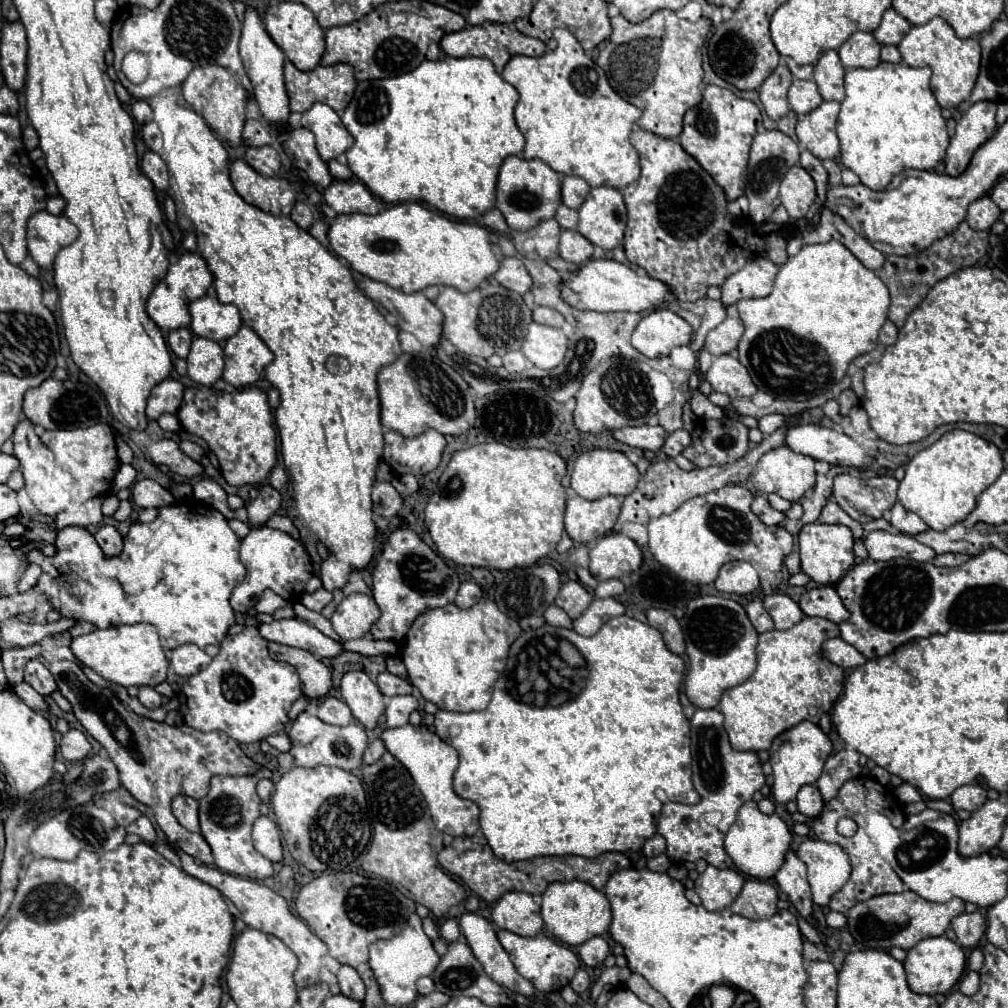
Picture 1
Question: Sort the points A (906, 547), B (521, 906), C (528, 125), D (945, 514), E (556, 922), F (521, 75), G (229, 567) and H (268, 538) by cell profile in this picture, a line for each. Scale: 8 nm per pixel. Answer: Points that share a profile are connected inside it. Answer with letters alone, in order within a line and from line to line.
A
B
C F
D
E
G
H

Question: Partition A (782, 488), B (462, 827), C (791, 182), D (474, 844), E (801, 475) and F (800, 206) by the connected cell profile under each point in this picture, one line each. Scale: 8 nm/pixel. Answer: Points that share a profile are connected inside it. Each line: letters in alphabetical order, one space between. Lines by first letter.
A E
B
C F
D

